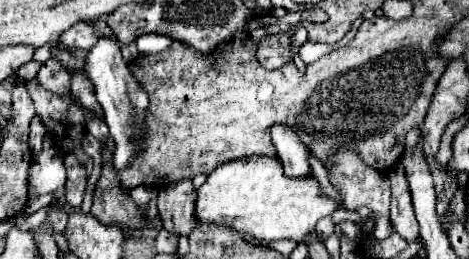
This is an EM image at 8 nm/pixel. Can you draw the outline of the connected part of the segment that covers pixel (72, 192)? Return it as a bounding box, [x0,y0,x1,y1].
[65,155,87,209]

